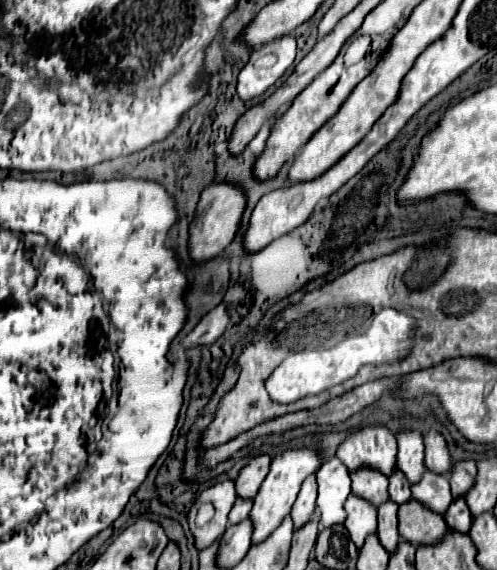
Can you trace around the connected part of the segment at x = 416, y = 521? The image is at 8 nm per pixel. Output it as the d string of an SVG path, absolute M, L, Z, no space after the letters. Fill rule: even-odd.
M409 501L399 507L399 533L413 545L431 545L431 541L439 541L447 533L447 523L443 515L429 511L417 501Z

